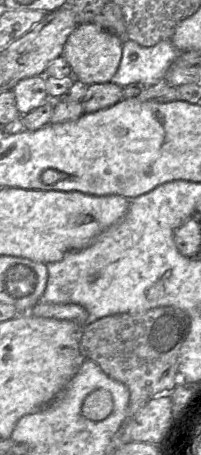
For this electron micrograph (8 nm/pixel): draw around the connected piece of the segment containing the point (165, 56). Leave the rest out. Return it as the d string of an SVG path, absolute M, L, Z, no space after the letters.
M170 39L152 47L143 47L132 40L125 40L118 70L111 82L122 88L136 83L156 84L166 78L181 53Z

